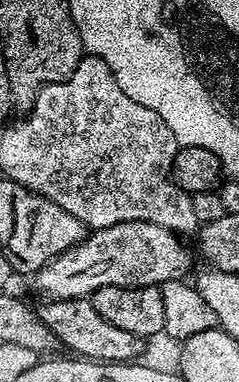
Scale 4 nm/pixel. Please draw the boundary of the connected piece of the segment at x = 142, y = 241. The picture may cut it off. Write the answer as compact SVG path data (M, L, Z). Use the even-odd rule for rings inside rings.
M122 220L112 226L97 228L89 231L83 240L62 250L43 268L35 273L37 282L58 293L62 298L84 298L97 292L107 284L163 285L165 280L174 280L185 275L184 271L192 264L192 256L188 248L180 240L171 227L166 224L157 224L153 220Z

